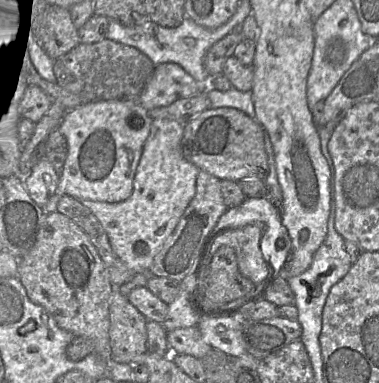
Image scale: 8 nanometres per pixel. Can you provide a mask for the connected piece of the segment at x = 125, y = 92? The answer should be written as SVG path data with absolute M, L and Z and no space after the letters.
M108 38L92 44L80 43L65 55L53 60L56 82L85 102L138 99L156 65L138 49Z

